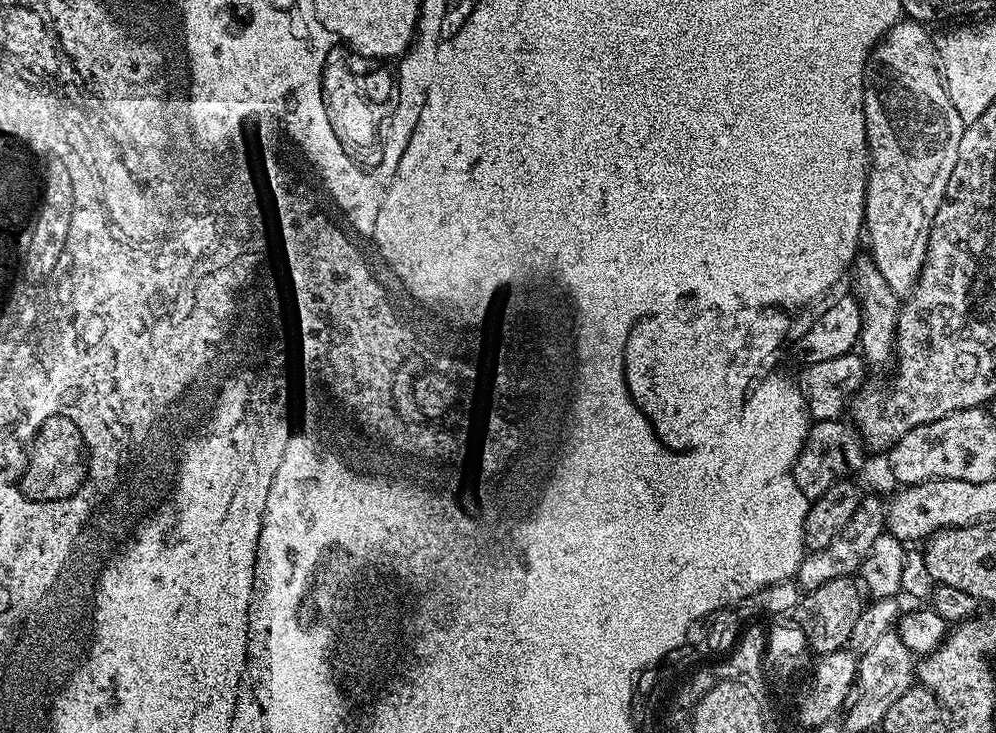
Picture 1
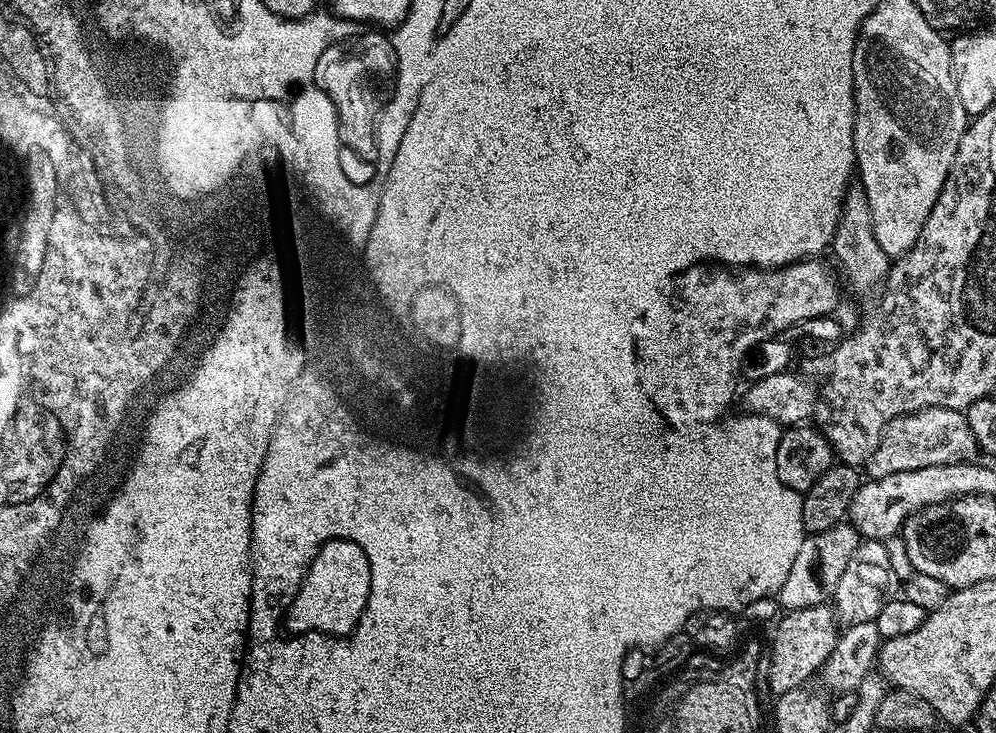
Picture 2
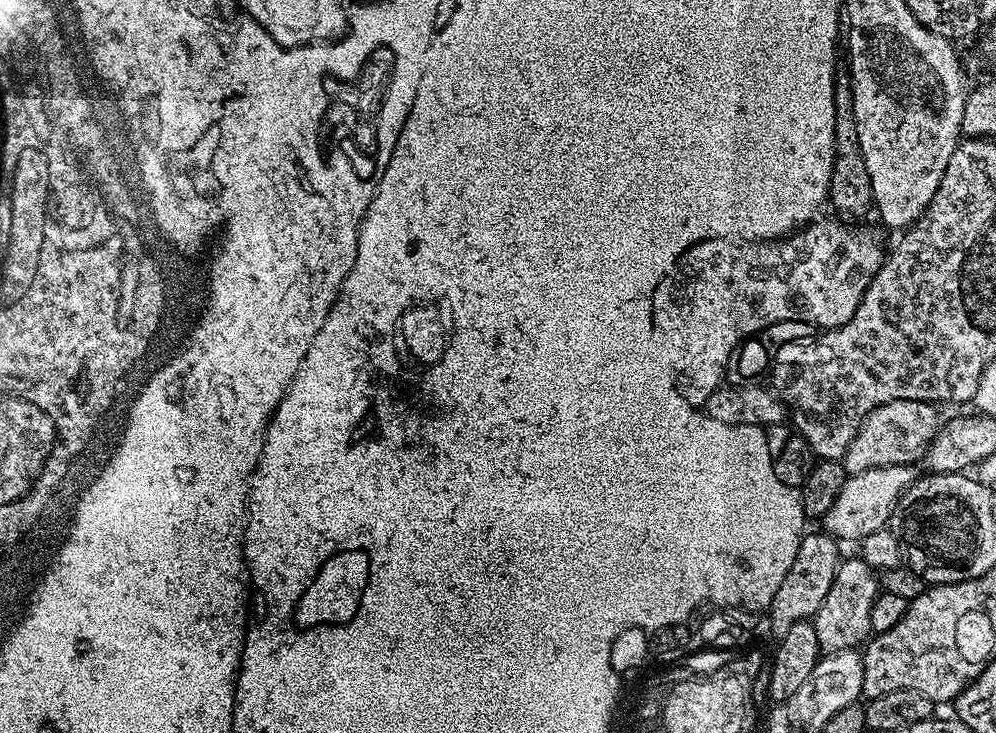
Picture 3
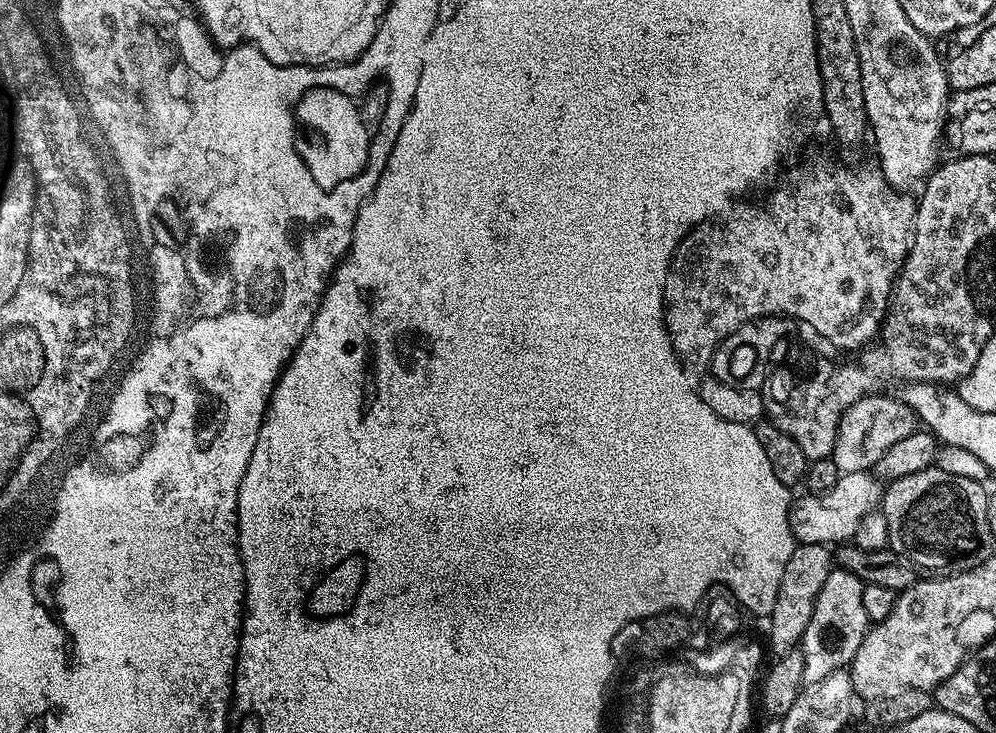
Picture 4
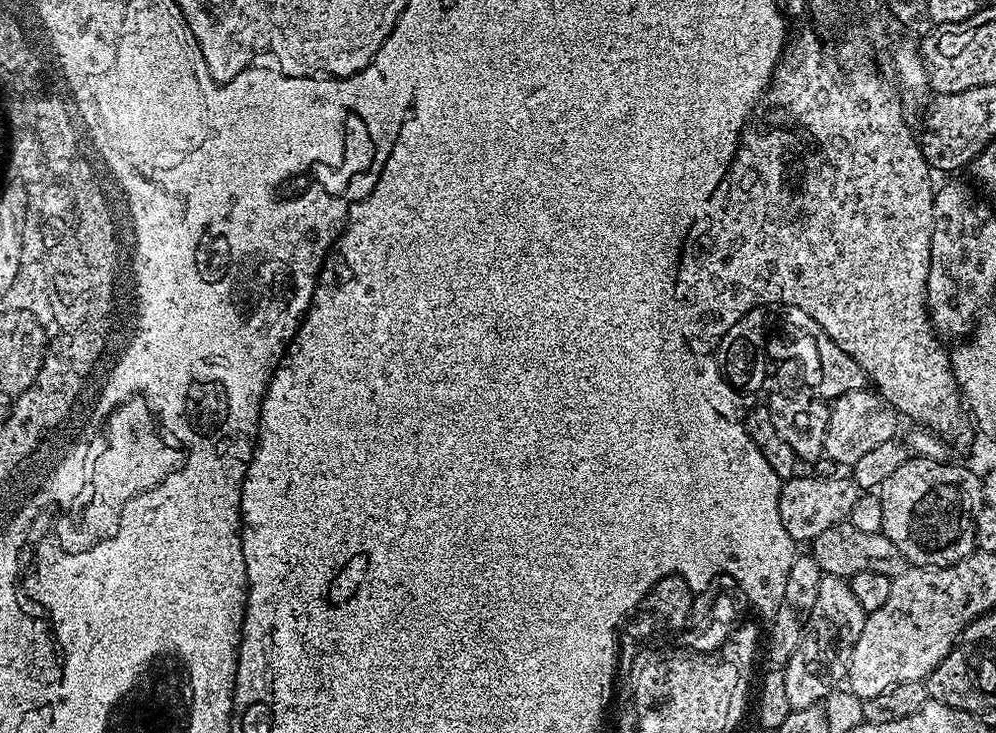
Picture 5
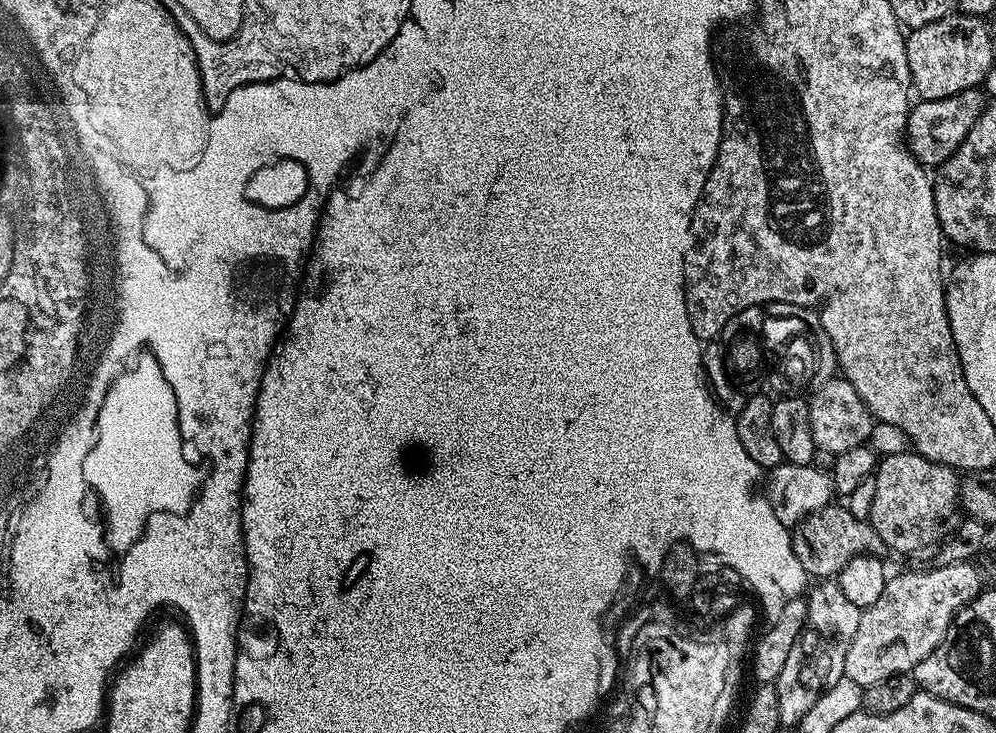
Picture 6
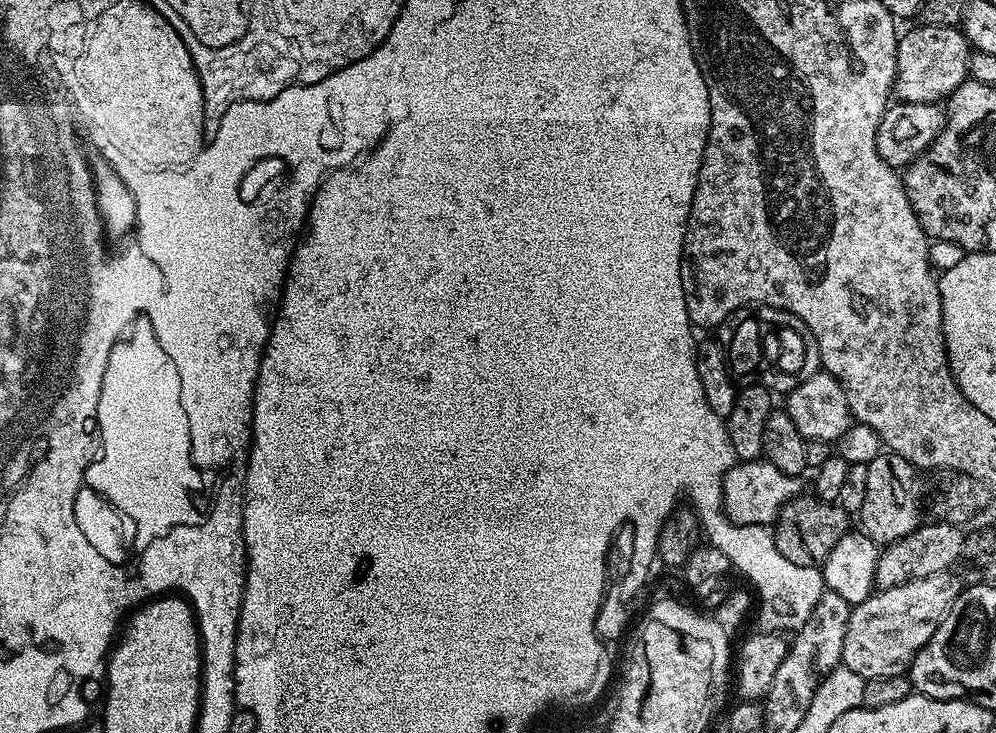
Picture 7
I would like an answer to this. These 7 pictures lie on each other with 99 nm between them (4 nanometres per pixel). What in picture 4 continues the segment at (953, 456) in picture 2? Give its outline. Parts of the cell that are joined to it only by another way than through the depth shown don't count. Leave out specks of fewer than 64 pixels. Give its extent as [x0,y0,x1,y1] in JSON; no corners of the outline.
[831,394,917,473]

